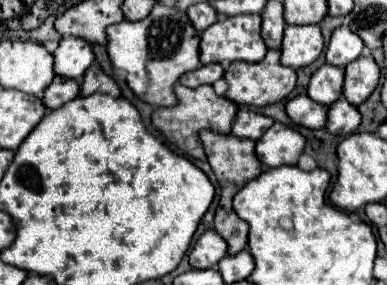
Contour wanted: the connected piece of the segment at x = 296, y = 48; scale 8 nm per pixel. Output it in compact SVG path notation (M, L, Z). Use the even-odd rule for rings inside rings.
M287 26L281 48L281 64L289 68L305 68L323 52L323 36L319 26Z

